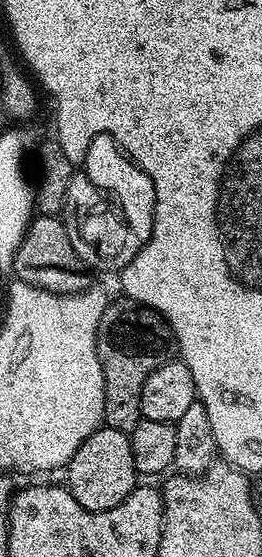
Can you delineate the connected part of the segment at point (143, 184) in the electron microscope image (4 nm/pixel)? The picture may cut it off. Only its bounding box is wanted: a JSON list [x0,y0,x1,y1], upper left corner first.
[82,133,155,243]

